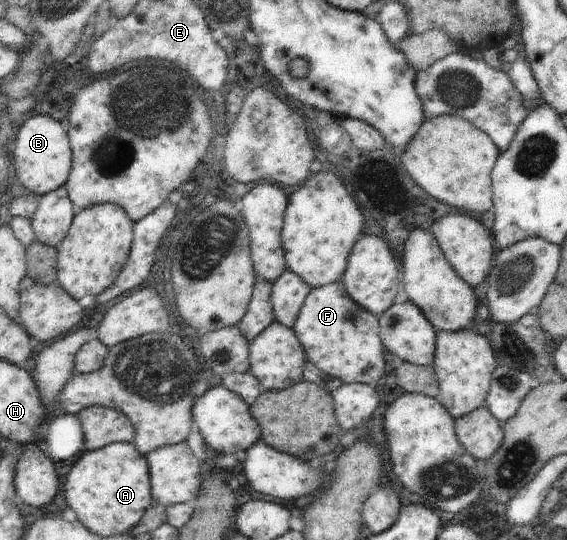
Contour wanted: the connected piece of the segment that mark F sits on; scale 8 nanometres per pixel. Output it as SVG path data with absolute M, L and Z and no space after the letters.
M341 280L312 288L292 328L307 359L331 378L341 379L344 384L354 382L375 388L380 377L385 375L386 349L379 336L379 316L359 306Z

